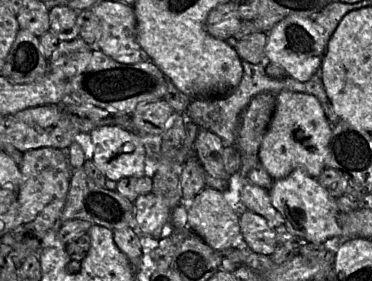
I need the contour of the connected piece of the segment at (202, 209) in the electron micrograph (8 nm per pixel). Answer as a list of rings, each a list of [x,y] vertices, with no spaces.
[[[206,186],[185,207],[188,227],[214,250],[238,248],[245,244],[240,232],[239,214],[222,191]]]

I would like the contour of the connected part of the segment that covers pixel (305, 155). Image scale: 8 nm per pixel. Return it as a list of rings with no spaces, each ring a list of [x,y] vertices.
[[[281,91],[277,94],[275,111],[261,142],[258,159],[273,180],[287,177],[294,169],[304,168],[311,177],[318,178],[326,168],[332,125],[325,116],[319,100],[310,94]]]

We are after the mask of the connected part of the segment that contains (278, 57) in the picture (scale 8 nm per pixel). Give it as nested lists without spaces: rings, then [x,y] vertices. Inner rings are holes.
[[[287,16],[267,32],[266,65],[270,62],[282,67],[286,74],[295,80],[308,81],[321,66],[324,53],[325,46],[319,33],[319,26],[312,18]]]

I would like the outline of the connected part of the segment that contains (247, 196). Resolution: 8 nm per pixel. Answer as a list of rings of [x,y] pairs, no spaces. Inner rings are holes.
[[[246,180],[239,193],[244,206],[264,217],[273,229],[285,223],[283,216],[273,207],[269,191]]]

